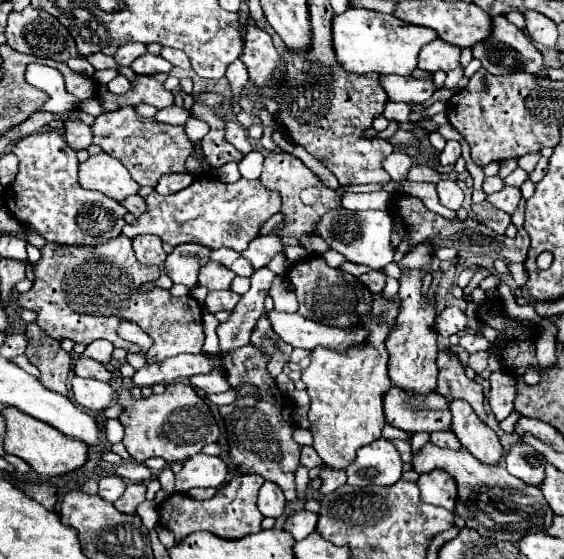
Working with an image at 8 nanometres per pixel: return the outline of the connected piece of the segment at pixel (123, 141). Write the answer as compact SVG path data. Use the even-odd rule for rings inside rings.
M122 107L118 111L102 113L100 117L96 117L92 125L94 143L100 145L108 155L120 159L128 167L136 183L156 187L160 175L184 171L184 161L192 153L192 143L188 141L184 127L158 123L154 119L144 117L132 119L132 111L134 107Z

